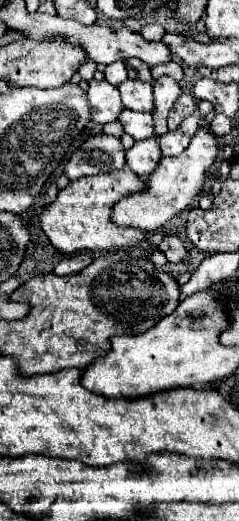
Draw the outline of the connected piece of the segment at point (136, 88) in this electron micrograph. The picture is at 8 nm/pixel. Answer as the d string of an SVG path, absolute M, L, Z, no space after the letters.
M128 77L118 85L122 105L132 111L152 111L154 101L152 101L152 85L136 81L134 77Z

